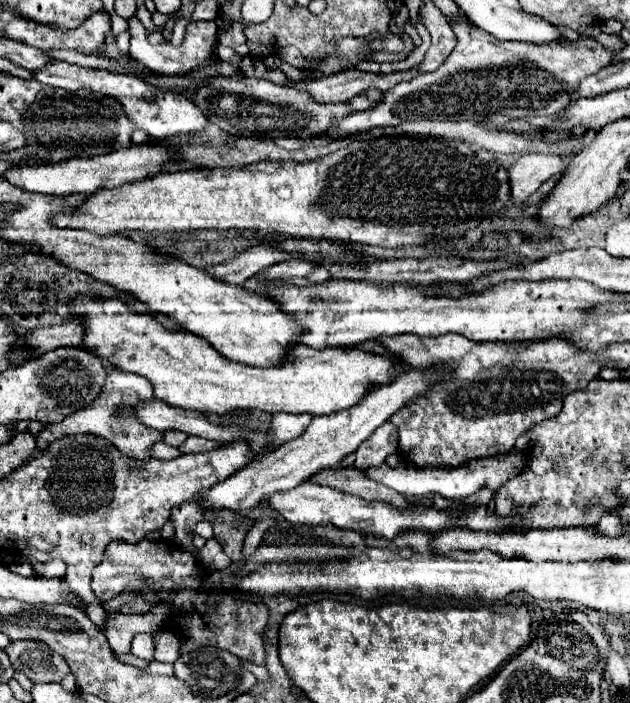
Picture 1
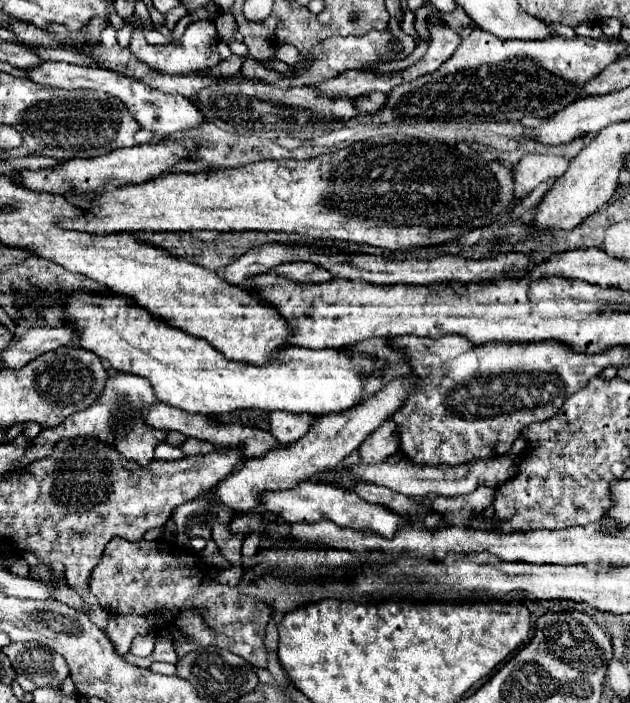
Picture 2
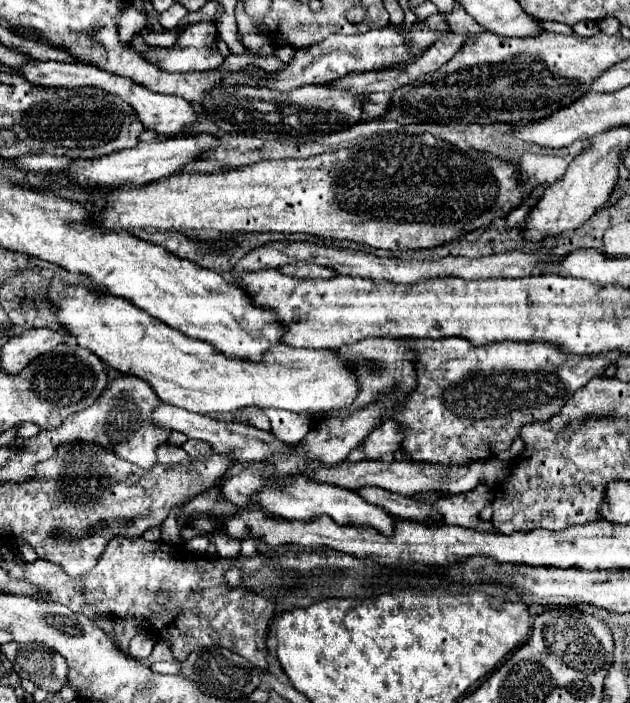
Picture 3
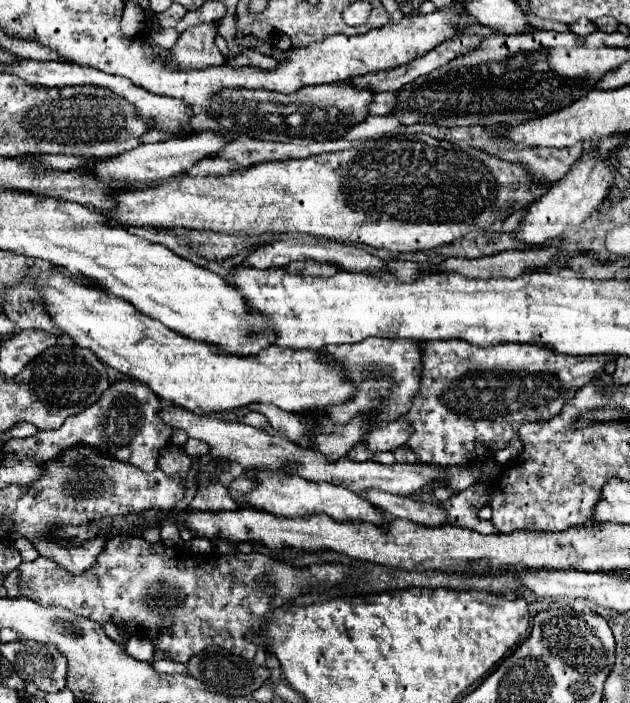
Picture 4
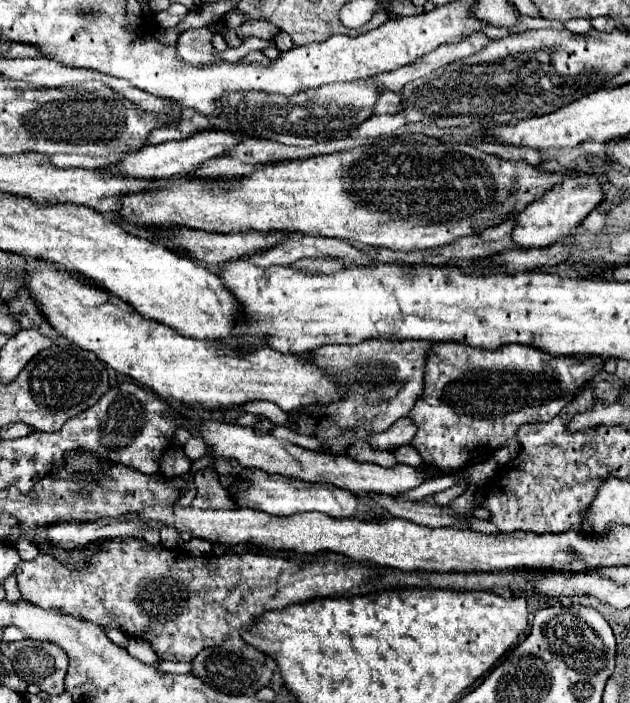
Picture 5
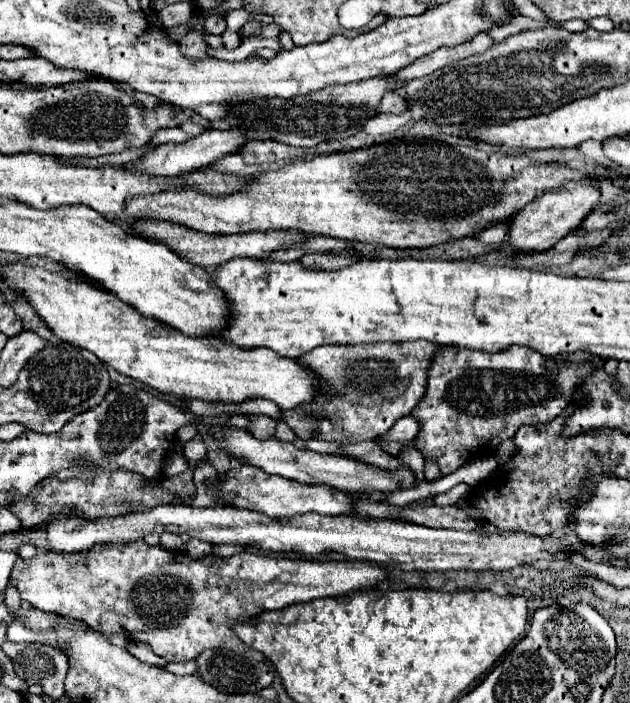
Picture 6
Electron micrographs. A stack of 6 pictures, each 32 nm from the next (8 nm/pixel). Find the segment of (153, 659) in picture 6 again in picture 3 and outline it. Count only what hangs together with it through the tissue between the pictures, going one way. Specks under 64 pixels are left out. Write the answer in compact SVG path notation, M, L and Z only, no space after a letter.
M138 634L138 636L132 638L128 654L134 656L134 658L148 658L150 652L152 652L152 646L154 646L152 636L148 636L148 634Z

